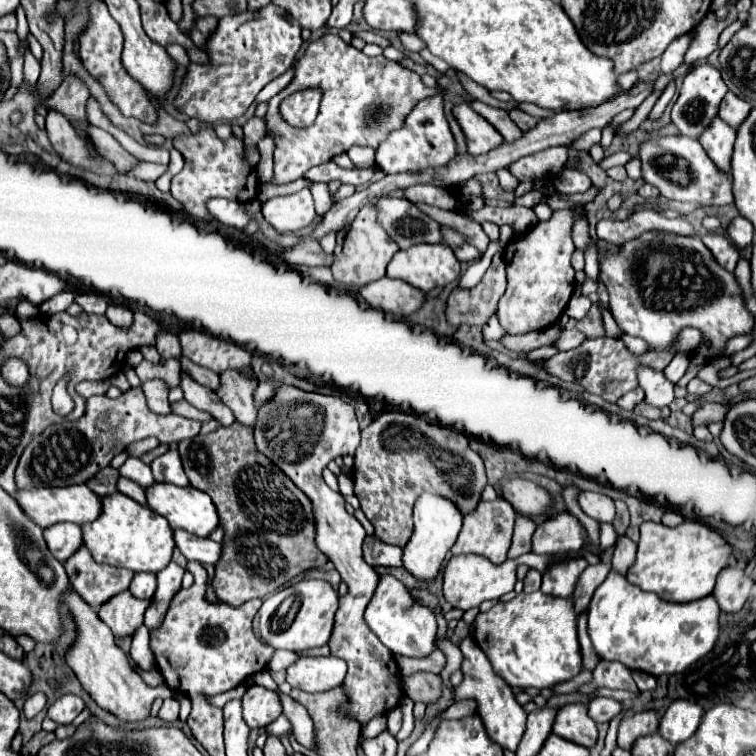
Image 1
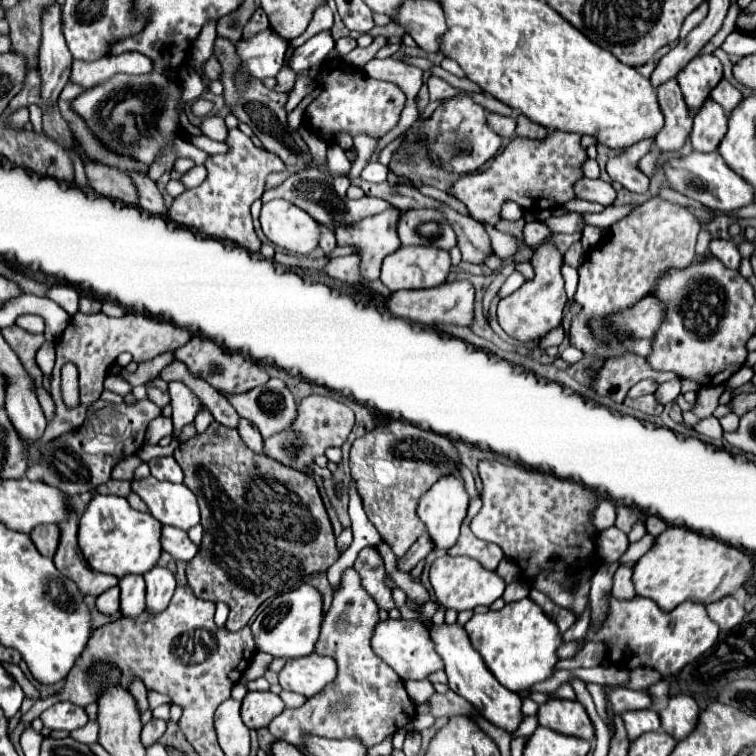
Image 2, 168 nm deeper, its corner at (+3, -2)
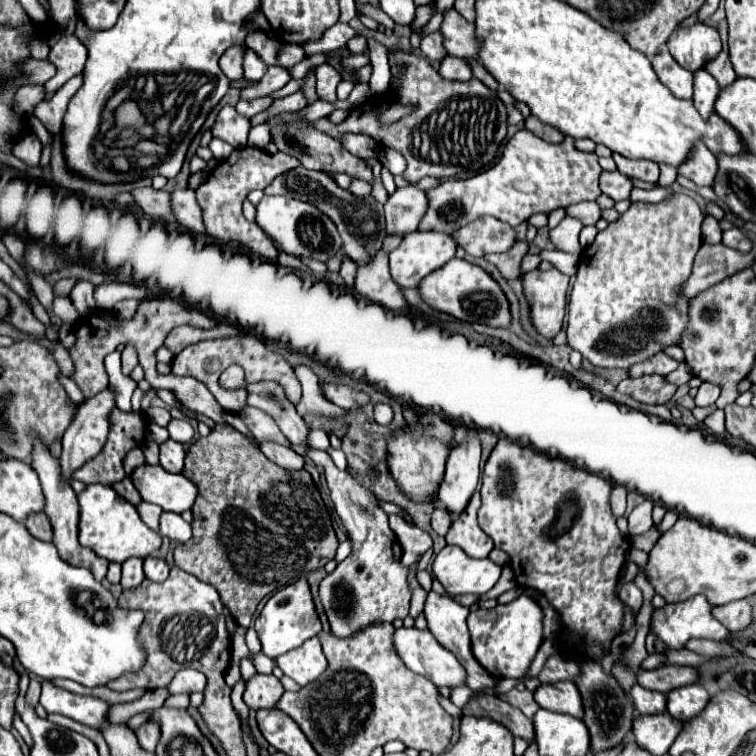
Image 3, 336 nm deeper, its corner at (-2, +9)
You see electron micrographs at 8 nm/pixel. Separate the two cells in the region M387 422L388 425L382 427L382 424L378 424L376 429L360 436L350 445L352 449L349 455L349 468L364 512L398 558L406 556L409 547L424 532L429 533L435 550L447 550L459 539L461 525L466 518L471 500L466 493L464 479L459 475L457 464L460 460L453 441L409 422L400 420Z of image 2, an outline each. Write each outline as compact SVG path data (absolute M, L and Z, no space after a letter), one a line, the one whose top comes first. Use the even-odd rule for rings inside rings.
M388 420L387 422L388 425L382 427L382 424L378 424L376 429L354 440L354 443L350 445L352 449L349 455L349 468L368 520L374 524L392 552L401 558L408 554L409 547L425 532L425 525L417 514L417 504L421 496L425 495L425 491L429 491L440 477L459 474L457 464L460 460L453 441L448 437L434 433L434 431L426 431L409 422L400 420Z
M459 474L440 477L434 486L421 496L420 502L417 504L417 514L425 525L425 532L428 532L429 538L433 540L435 550L447 550L456 544L470 500L468 493L466 493L464 479Z

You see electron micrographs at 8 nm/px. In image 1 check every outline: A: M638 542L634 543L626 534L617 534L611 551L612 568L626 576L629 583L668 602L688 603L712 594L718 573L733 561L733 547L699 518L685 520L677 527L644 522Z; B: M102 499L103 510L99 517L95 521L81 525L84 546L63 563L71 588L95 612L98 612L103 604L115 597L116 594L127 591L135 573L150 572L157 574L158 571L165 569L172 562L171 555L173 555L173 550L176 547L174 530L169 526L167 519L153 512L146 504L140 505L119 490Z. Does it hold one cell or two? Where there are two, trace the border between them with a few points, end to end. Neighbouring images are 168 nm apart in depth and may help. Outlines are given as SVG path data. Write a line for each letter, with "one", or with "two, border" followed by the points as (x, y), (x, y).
A: two, border (638, 544), (634, 560), (626, 570), (626, 575)
B: two, border (84, 545), (97, 562), (127, 568), (134, 573)

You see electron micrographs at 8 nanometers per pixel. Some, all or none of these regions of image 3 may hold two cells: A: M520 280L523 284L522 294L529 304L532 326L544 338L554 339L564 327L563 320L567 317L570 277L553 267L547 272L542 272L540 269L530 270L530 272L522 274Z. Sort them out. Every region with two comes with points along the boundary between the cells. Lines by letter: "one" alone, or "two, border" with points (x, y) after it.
A: one

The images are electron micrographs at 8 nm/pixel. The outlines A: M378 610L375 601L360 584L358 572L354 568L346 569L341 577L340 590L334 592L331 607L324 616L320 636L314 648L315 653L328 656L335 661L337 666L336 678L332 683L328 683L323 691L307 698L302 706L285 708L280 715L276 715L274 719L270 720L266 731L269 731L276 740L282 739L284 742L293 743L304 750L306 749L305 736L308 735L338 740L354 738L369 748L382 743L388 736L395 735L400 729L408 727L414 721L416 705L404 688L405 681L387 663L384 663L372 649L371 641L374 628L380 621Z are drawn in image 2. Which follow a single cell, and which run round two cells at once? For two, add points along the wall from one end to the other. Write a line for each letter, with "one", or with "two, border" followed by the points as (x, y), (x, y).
A: one

